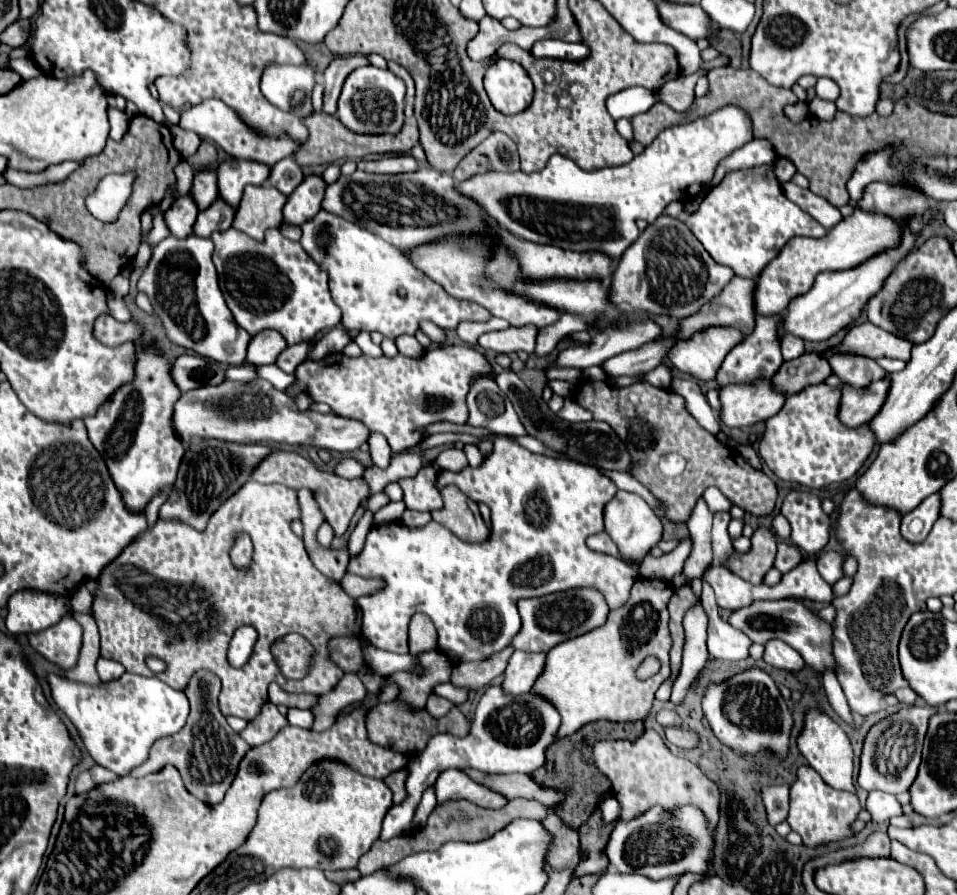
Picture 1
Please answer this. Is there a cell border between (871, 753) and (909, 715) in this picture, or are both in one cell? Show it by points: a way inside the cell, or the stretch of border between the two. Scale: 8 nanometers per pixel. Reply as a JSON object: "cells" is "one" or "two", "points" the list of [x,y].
{"cells":"one","points":[[870,752],[879,727]]}

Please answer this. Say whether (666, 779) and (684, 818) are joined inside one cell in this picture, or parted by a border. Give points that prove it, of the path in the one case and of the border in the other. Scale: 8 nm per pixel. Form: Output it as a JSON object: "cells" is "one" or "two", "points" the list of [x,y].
{"cells":"two","points":[[621,819],[623,821],[633,820],[657,805],[671,812],[678,811],[684,806],[695,806],[704,813],[708,821],[709,831],[714,833]]}

